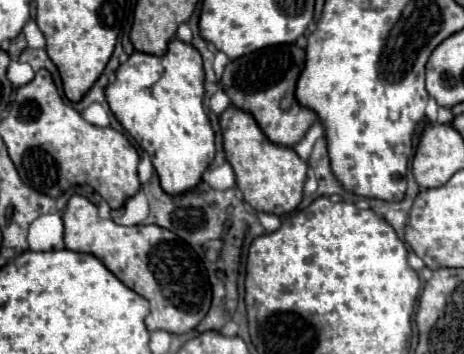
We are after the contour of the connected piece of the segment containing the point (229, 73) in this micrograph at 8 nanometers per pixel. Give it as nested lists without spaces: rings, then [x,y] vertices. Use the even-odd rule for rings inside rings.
[[[276,45],[230,61],[224,69],[220,85],[222,89],[226,89],[232,105],[250,113],[272,143],[292,147],[316,121],[316,115],[310,109],[302,107],[294,97],[296,79],[302,69],[304,49],[300,49],[298,45]]]

